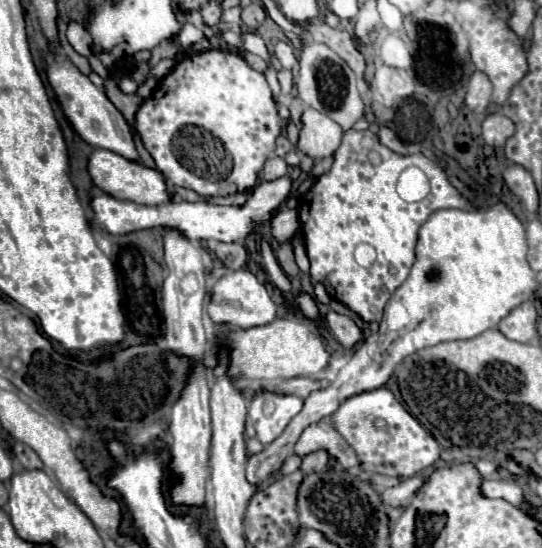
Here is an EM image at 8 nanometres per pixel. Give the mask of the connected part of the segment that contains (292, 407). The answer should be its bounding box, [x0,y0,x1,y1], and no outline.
[249,392,303,446]

